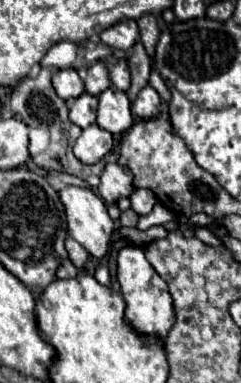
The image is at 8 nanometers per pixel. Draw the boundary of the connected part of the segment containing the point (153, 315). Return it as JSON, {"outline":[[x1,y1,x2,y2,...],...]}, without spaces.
{"outline":[[122,247,118,253,118,283,126,301,126,321,144,335,166,337,174,325,174,303,168,293,168,285,156,273,156,269,144,257,140,247]]}

